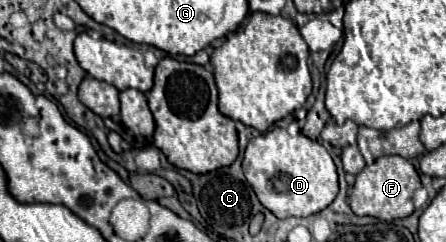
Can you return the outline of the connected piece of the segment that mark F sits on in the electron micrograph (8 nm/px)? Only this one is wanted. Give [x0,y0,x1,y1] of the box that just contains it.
[351,156,421,222]

